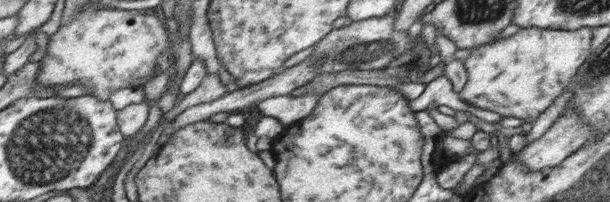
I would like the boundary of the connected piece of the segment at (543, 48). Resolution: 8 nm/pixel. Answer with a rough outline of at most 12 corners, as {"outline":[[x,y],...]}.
{"outline":[[591,27],[471,50],[458,98],[532,122],[570,88]]}

